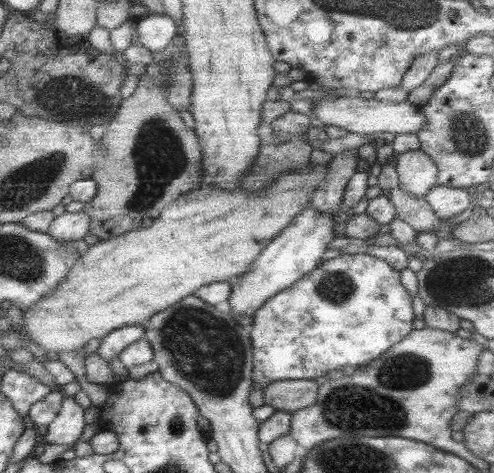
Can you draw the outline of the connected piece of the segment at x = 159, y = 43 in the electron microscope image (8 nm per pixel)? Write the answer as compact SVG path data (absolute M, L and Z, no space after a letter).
M150 15L135 27L137 42L151 53L164 50L177 35L177 22L168 15Z

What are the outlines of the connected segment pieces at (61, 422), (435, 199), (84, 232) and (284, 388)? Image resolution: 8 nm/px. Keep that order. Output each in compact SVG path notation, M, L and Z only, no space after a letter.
M65 396L60 412L48 425L46 435L41 437L40 442L64 444L64 446L76 444L86 426L84 411L85 409L74 399L74 396Z
M436 185L423 198L440 220L452 219L456 214L472 208L472 196L466 189Z
M64 211L48 228L48 235L58 242L77 241L90 234L90 219L84 212Z
M277 380L263 389L266 405L290 414L316 404L318 393L319 385L313 380Z

